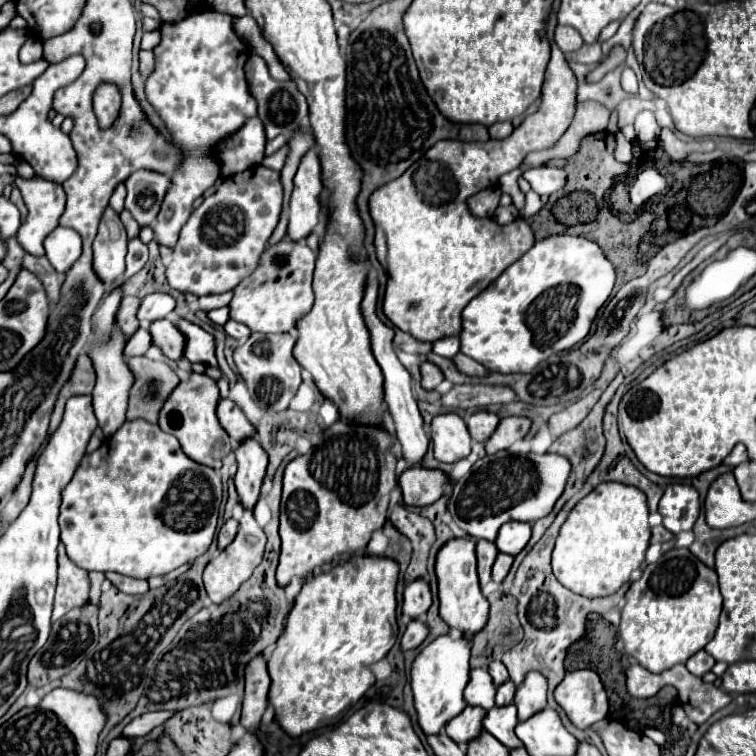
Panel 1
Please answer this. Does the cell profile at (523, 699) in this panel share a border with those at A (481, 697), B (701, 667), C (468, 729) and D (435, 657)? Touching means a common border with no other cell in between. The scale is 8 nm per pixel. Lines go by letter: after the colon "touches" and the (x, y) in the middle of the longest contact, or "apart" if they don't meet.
A: apart
B: apart
C: apart
D: apart

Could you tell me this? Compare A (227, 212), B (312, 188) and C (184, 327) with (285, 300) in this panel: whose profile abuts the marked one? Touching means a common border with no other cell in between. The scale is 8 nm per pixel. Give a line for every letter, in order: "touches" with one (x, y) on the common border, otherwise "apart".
A: touches (254, 270)
B: touches (294, 242)
C: apart

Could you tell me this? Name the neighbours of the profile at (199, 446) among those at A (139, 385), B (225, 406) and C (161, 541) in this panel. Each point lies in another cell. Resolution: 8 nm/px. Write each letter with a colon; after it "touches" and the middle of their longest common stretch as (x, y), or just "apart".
A: touches (166, 400)
B: touches (219, 421)
C: touches (183, 451)

